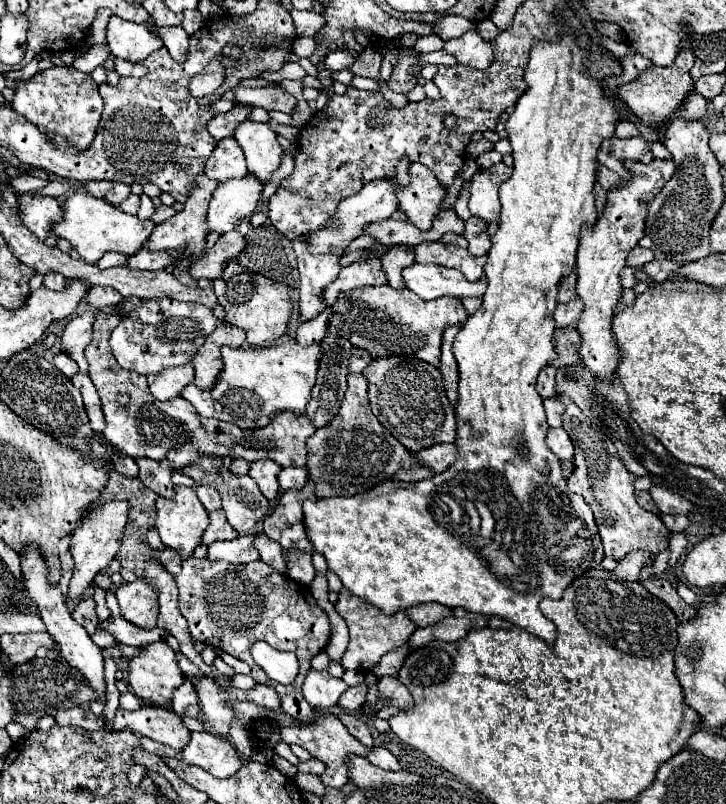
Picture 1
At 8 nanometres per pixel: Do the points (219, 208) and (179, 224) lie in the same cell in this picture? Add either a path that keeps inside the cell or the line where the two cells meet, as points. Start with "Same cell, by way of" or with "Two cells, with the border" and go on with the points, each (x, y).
Two cells, with the border (210, 231), (207, 222), (208, 207), (211, 198), (214, 197), (214, 191), (220, 183)

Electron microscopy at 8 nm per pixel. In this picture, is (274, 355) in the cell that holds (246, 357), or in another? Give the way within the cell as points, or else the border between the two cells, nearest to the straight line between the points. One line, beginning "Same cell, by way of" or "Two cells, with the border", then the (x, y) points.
Same cell, by way of (260, 357)

